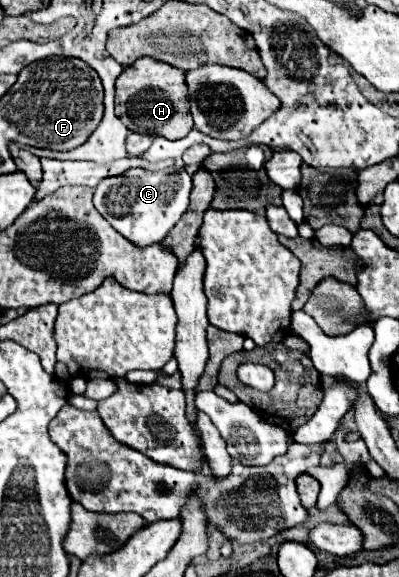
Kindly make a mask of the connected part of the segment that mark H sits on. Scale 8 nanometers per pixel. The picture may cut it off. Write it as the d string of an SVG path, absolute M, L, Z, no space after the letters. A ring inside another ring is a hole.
M139 58L115 82L115 114L133 132L157 134L167 140L187 136L193 128L193 118L189 112L185 72L153 58Z

